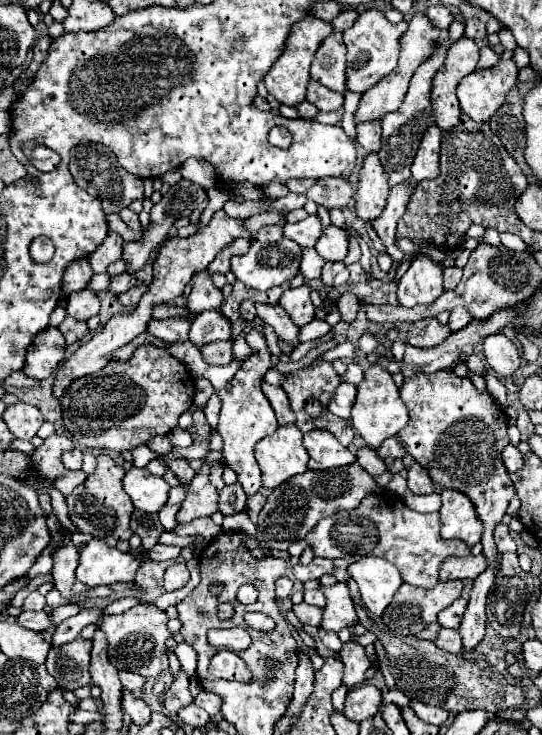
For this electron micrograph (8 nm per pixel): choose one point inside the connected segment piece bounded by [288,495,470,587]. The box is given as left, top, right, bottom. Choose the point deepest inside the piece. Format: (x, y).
(383, 526)

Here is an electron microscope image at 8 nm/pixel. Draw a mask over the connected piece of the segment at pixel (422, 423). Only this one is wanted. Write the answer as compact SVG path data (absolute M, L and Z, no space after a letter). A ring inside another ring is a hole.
M446 371L434 375L414 375L406 379L400 389L400 398L408 410L409 422L407 427L397 434L398 439L406 445L408 453L416 459L416 463L420 463L424 469L436 471L436 477L430 477L434 483L468 495L476 507L480 521L484 523L482 555L486 557L488 567L482 575L474 579L470 601L464 611L462 625L458 629L464 639L464 651L474 651L474 647L484 637L484 603L488 589L494 583L498 563L494 529L498 523L502 523L508 503L516 495L516 487L510 481L510 475L502 461L502 449L508 445L508 419L502 407L492 399L488 391L480 393L468 379L448 375Z

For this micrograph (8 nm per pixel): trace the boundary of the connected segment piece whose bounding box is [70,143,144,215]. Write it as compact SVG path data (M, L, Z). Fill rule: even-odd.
M78 143L72 149L70 173L72 173L72 177L74 177L78 187L82 187L84 191L88 191L90 195L94 195L94 197L98 197L102 201L102 207L104 207L106 215L128 207L128 203L134 201L134 199L142 199L144 197L142 179L130 175L118 163L116 155L106 145L100 145L100 143Z

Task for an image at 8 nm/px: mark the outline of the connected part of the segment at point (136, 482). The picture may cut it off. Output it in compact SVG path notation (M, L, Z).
M132 467L124 475L124 491L130 495L136 509L144 513L158 513L168 501L170 485L162 477L150 473L144 475L144 469Z

